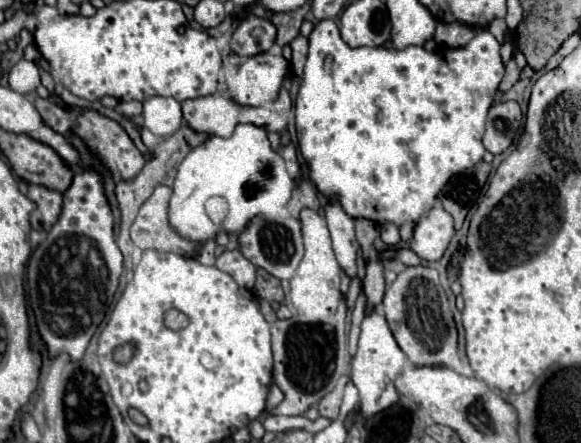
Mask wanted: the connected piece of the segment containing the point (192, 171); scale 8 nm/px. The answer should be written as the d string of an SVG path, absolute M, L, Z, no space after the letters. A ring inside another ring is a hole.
M238 124L238 126L236 126L236 130L234 130L234 134L232 134L232 138L208 138L208 140L206 140L206 142L204 142L204 144L200 144L200 146L198 146L198 148L194 148L194 150L192 150L192 152L190 152L190 154L188 154L188 156L186 156L186 158L184 158L184 162L182 162L182 164L180 164L180 168L178 168L178 174L176 174L176 180L174 180L174 186L172 186L172 190L174 190L174 192L172 192L172 198L170 198L170 224L172 224L172 226L174 226L174 228L176 228L176 230L178 230L178 232L180 232L180 234L182 234L182 236L184 236L184 238L190 238L190 240L196 240L196 242L204 242L204 240L208 240L208 238L216 238L216 236L218 236L218 232L222 232L222 230L226 230L226 232L236 232L236 234L238 234L238 230L242 230L242 226L246 226L246 222L250 222L250 218L254 218L254 214L260 214L260 212L268 212L268 210L274 210L274 208L280 208L280 206L286 206L286 204L288 204L288 200L290 200L290 194L292 194L292 188L294 188L294 182L292 182L292 178L290 178L290 176L288 176L288 172L286 172L286 166L284 166L284 158L282 158L282 156L280 156L280 154L278 154L278 152L274 152L274 150L272 150L272 148L270 148L270 142L268 142L268 136L266 136L266 128L258 128L258 126L254 126L254 124ZM220 178L222 178L222 180L224 180L224 182L226 182L226 178L228 178L228 180L230 180L230 200L228 200L228 216L226 216L226 218L224 218L224 222L222 222L222 224L214 224L214 222L212 222L212 220L210 220L210 218L208 218L208 214L206 214L206 200L208 200L208 198L212 198L212 196L216 196L216 184L218 184L218 180L220 180Z

